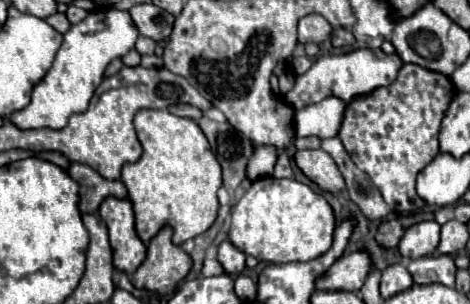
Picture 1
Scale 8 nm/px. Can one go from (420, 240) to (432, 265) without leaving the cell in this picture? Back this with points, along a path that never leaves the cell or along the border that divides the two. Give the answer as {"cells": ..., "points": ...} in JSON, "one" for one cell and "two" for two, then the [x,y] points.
{"cells":"two","points":[[406,260],[419,259],[420,257],[427,257],[428,255],[435,254]]}

